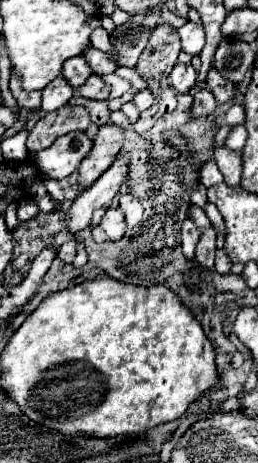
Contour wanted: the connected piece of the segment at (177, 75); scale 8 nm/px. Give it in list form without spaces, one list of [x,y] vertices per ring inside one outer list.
[[[175,64],[173,72],[171,72],[173,88],[183,94],[191,90],[191,86],[195,84],[195,78],[197,78],[197,72],[195,72],[193,64]]]

